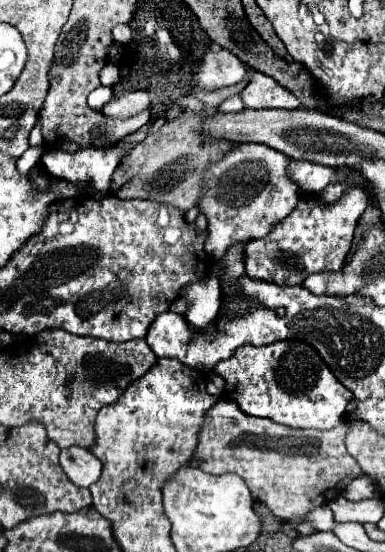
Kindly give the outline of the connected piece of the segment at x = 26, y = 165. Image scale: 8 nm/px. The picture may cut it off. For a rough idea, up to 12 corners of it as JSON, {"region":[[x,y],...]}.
{"region":[[28,149],[18,161],[16,169],[28,173],[40,159],[40,149]]}

